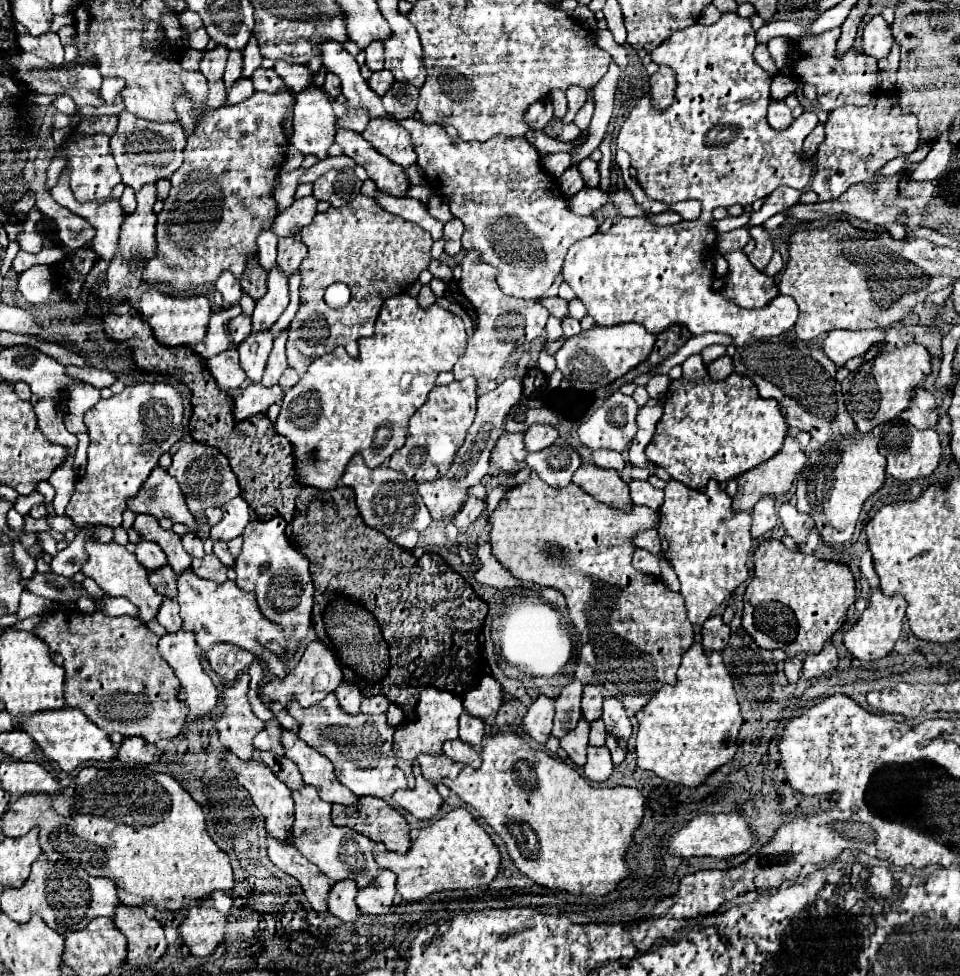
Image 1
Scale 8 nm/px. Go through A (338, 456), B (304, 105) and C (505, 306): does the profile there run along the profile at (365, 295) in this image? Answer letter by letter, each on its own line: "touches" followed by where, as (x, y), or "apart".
A: touches (358, 339)
B: apart
C: apart

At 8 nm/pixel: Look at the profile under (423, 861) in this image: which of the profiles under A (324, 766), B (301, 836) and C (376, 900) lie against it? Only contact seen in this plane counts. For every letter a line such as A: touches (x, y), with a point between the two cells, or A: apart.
A: apart
B: touches (373, 857)
C: touches (395, 880)

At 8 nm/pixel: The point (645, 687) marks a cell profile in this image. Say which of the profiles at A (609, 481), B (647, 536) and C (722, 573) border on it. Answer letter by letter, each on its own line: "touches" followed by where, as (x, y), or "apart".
A: touches (598, 499)
B: touches (637, 533)
C: touches (685, 608)

